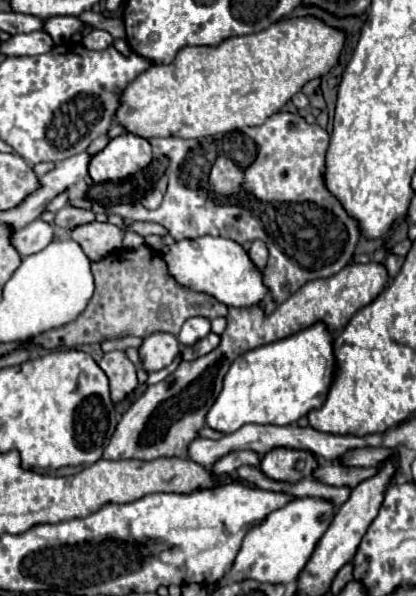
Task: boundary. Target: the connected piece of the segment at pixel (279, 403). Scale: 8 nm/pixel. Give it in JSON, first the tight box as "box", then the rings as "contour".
{"box":[206,323,336,433],"contour":[[[326,323],[314,325],[268,345],[240,355],[224,377],[224,389],[206,415],[212,429],[234,433],[246,423],[290,425],[308,411],[322,407],[328,397],[328,383],[336,373],[334,335]]]}

